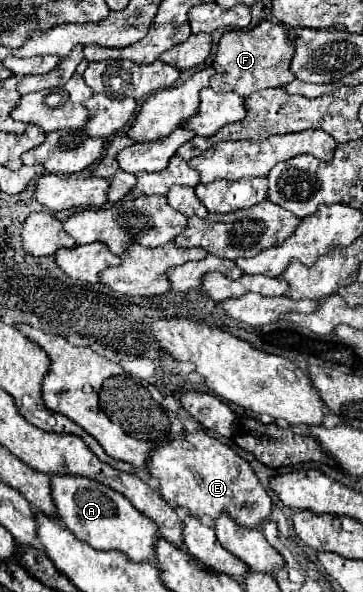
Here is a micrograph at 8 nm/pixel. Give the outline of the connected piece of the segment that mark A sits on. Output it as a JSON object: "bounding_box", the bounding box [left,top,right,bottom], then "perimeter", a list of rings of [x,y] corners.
{"bounding_box":[51,475,157,561],"perimeter":[[[53,475],[51,495],[57,507],[57,517],[73,531],[81,541],[99,551],[121,551],[131,561],[153,561],[157,543],[157,525],[141,515],[125,495],[79,475]]]}

